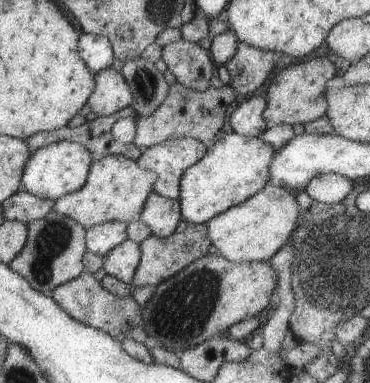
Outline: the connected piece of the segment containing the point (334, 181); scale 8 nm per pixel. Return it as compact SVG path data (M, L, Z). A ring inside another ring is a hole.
M326 173L310 179L303 189L316 203L336 204L352 190L352 181L338 173Z

